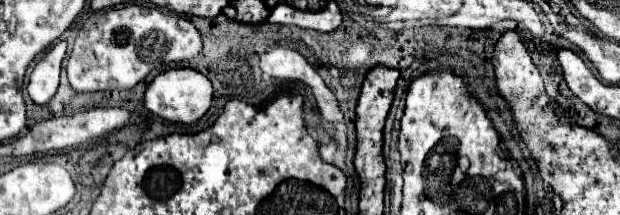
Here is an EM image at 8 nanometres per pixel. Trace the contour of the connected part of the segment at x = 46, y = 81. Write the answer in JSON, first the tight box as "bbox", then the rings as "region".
{"bbox":[29,41,67,105],"region":[[[59,41],[31,71],[29,77],[29,97],[37,105],[49,103],[49,99],[57,93],[59,87],[59,71],[61,71],[61,61],[67,51],[67,41]]]}

